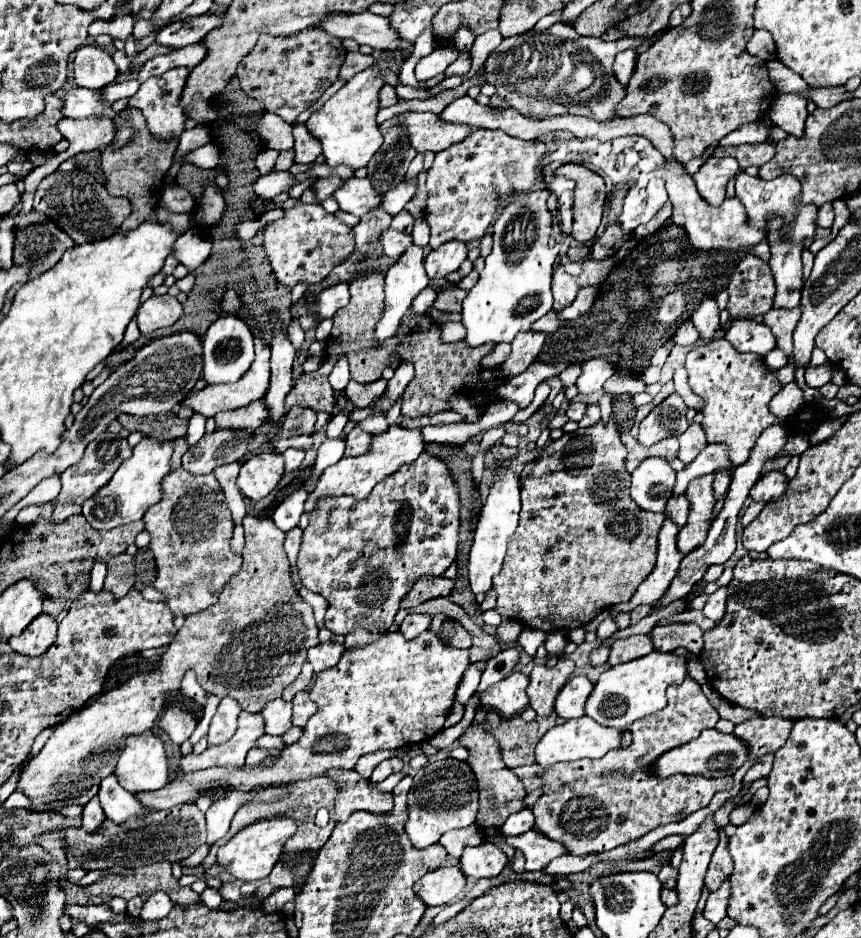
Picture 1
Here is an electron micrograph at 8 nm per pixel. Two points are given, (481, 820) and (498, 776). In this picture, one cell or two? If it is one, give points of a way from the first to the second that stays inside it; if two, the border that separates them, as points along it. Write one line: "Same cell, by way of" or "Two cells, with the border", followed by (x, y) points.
Same cell, by way of (500, 800)

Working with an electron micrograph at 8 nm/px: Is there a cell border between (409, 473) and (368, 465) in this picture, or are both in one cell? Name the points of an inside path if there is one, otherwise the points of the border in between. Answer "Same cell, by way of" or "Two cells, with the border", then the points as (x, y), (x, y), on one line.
Two cells, with the border (370, 494), (374, 486), (377, 486), (390, 474), (397, 472), (398, 468), (401, 468), (404, 464), (417, 460), (418, 456), (424, 451)

